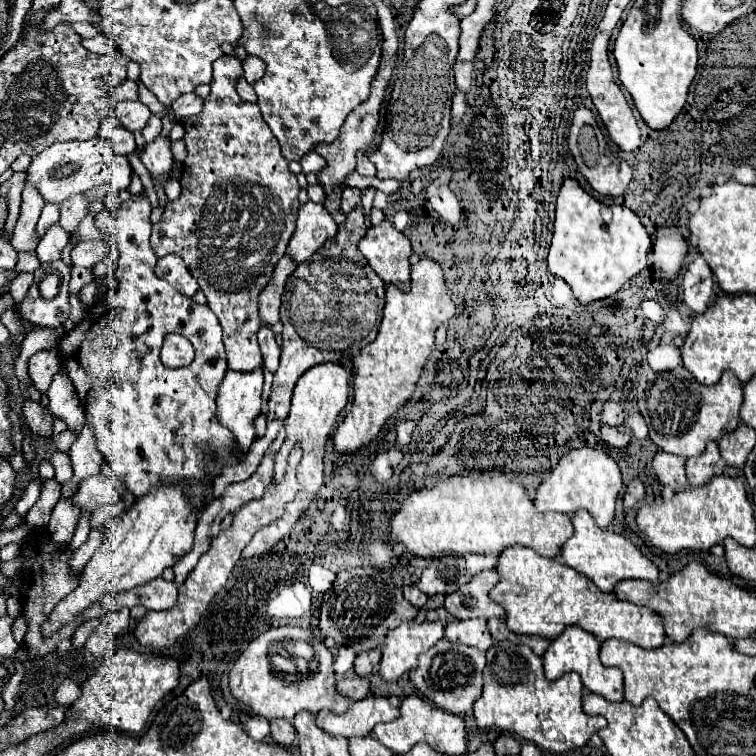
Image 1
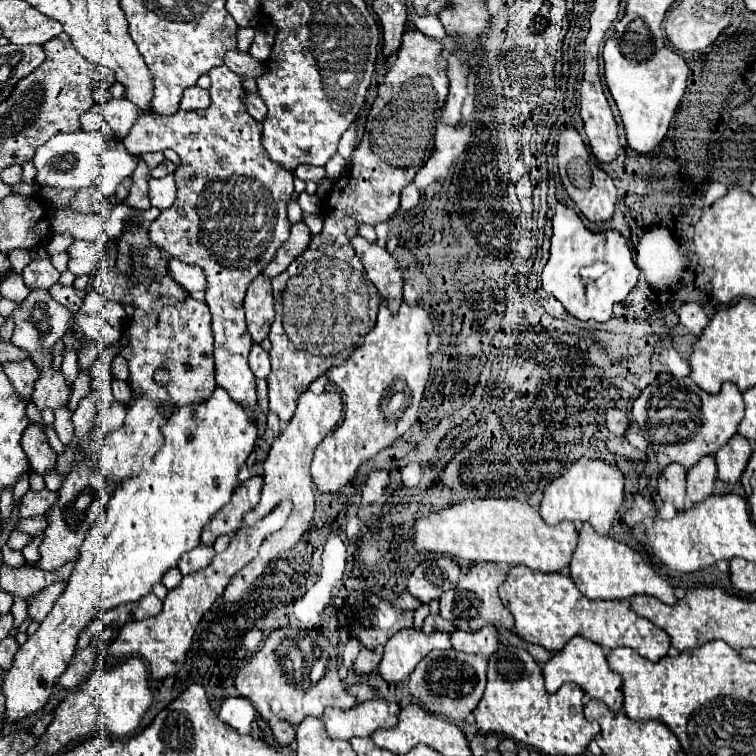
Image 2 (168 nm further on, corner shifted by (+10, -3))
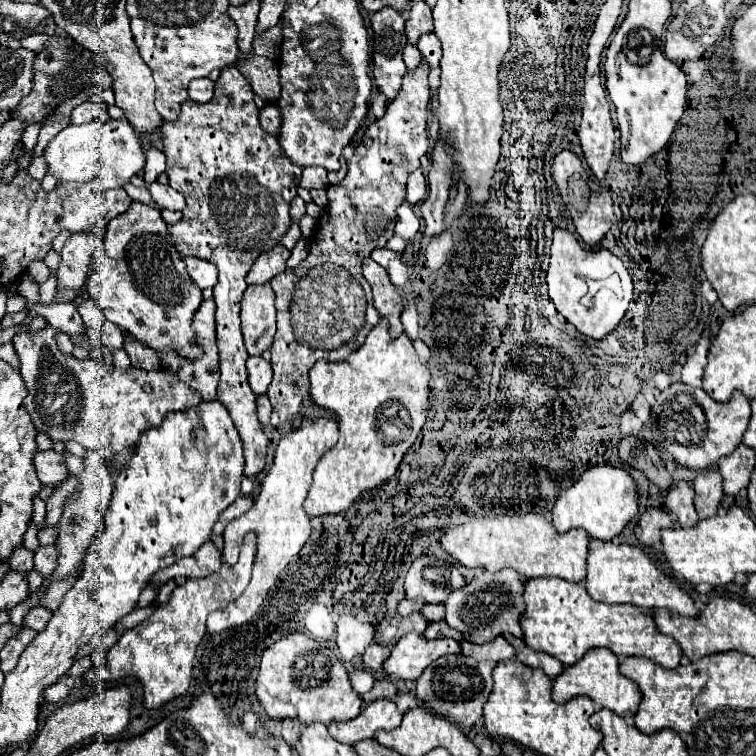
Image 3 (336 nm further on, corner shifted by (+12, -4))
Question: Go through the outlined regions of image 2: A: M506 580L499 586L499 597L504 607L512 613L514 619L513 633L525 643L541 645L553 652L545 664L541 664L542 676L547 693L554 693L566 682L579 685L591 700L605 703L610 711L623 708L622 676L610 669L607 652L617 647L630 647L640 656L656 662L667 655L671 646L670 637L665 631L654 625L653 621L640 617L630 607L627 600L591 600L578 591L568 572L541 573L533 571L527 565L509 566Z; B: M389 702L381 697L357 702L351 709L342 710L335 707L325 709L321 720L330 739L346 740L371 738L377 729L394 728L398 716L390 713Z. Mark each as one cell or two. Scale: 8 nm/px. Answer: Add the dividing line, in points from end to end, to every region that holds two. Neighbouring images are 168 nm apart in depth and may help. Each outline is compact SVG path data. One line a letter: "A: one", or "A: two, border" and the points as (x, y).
A: two, border (608, 650), (584, 636), (574, 635), (563, 647), (553, 652)
B: one

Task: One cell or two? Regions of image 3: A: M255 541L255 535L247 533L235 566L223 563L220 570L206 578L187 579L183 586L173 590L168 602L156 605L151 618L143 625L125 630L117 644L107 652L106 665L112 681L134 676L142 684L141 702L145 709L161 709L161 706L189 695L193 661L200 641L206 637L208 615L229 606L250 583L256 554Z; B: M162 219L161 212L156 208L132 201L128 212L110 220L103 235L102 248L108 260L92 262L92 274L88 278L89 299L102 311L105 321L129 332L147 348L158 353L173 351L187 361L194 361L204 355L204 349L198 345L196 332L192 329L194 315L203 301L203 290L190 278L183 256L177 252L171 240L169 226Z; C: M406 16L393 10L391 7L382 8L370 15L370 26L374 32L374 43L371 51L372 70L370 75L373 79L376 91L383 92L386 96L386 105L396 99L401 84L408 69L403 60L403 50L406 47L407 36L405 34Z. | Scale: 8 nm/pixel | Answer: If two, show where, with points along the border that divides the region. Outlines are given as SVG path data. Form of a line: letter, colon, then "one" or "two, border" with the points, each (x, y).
A: one
B: one
C: one

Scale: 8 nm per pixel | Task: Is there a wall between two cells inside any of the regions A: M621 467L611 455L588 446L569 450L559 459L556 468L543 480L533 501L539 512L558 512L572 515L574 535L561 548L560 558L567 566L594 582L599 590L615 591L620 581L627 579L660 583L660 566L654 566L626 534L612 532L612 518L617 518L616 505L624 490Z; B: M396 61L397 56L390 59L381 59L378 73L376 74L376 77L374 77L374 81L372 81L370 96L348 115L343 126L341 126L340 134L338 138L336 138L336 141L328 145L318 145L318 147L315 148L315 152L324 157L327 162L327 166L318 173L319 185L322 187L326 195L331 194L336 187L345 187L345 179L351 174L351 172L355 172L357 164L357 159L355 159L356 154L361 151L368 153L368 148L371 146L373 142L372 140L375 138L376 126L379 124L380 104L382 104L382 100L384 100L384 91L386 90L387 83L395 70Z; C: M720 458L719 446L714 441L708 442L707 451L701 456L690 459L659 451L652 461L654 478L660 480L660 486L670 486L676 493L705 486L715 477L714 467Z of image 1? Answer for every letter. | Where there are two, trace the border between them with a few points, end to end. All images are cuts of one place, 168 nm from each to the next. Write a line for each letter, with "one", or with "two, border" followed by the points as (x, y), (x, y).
A: two, border (572, 516), (579, 509), (583, 509), (601, 528), (611, 527)
B: one
C: two, border (687, 459), (685, 469), (689, 486)

